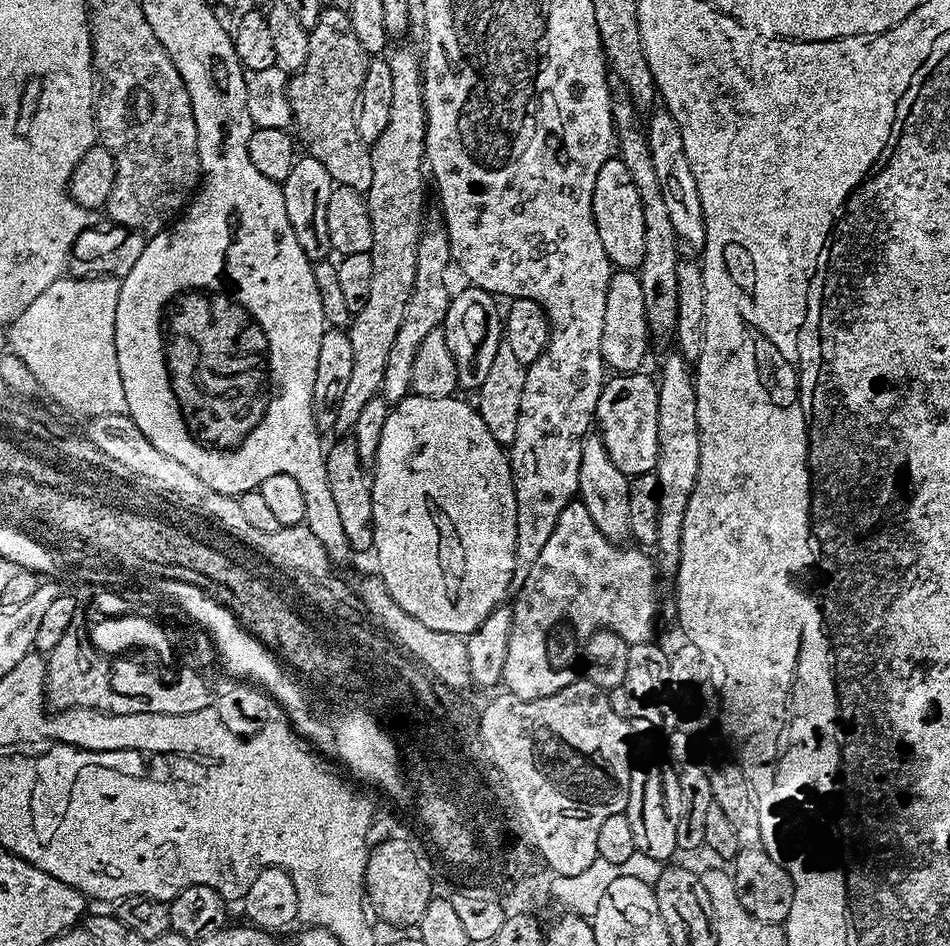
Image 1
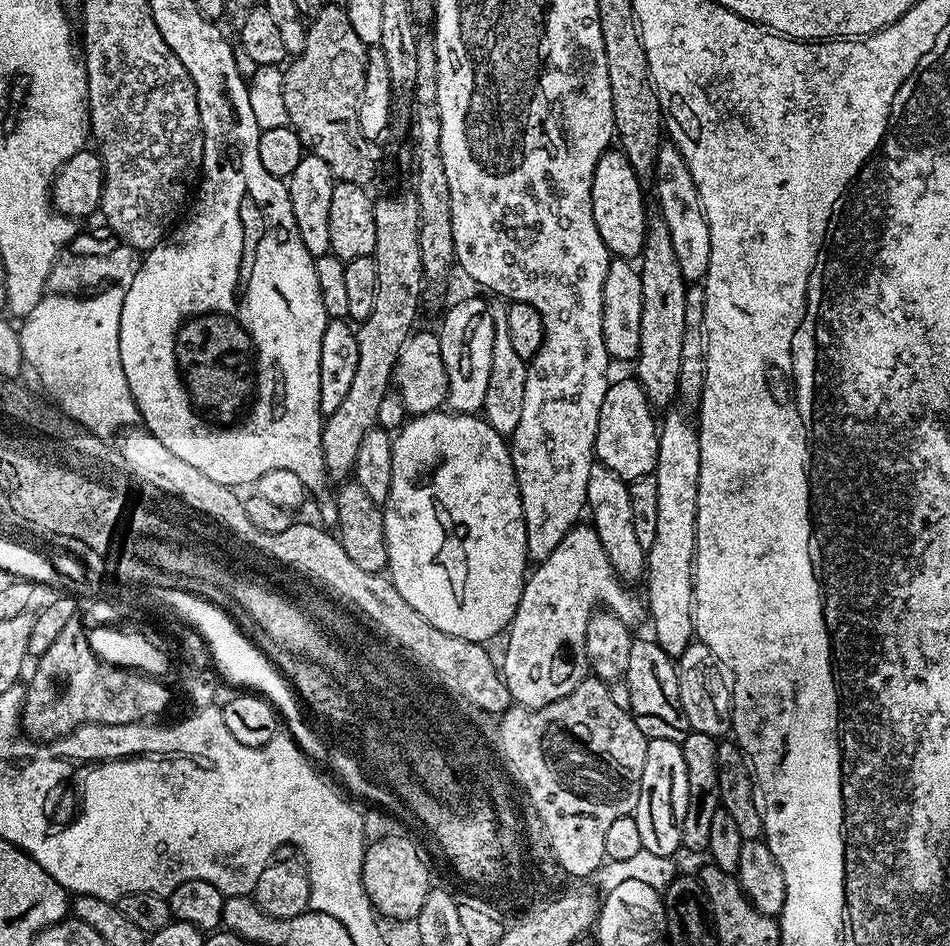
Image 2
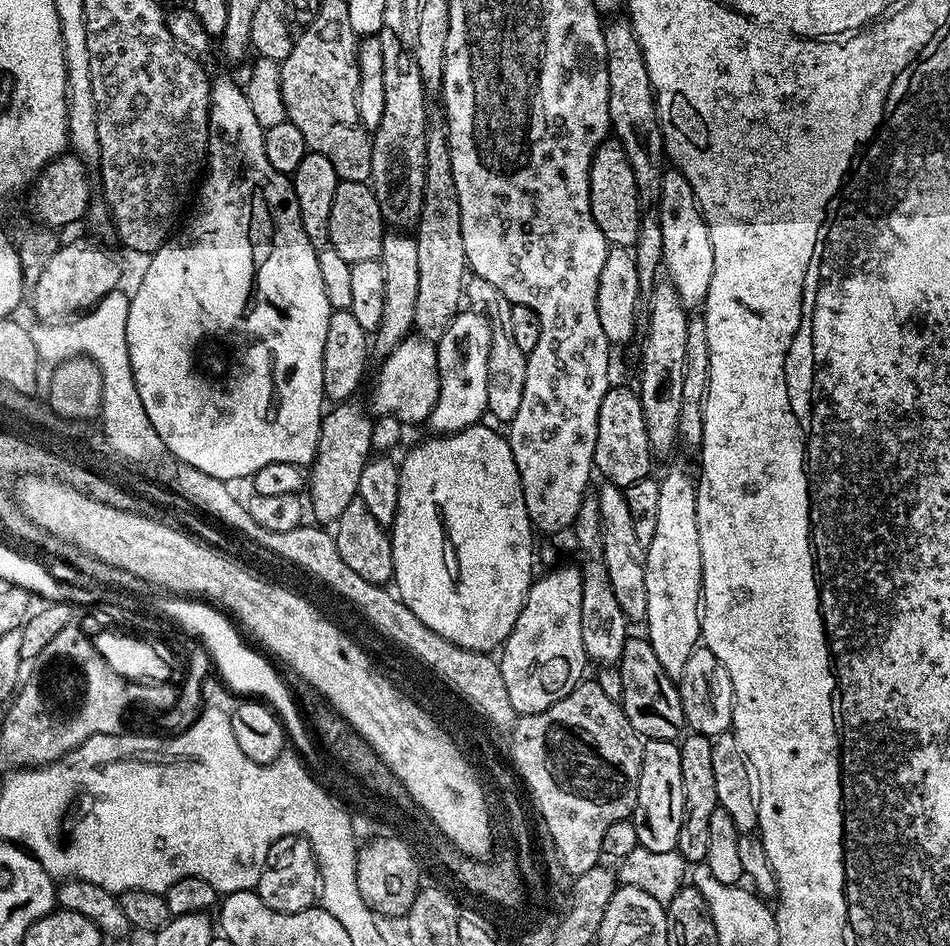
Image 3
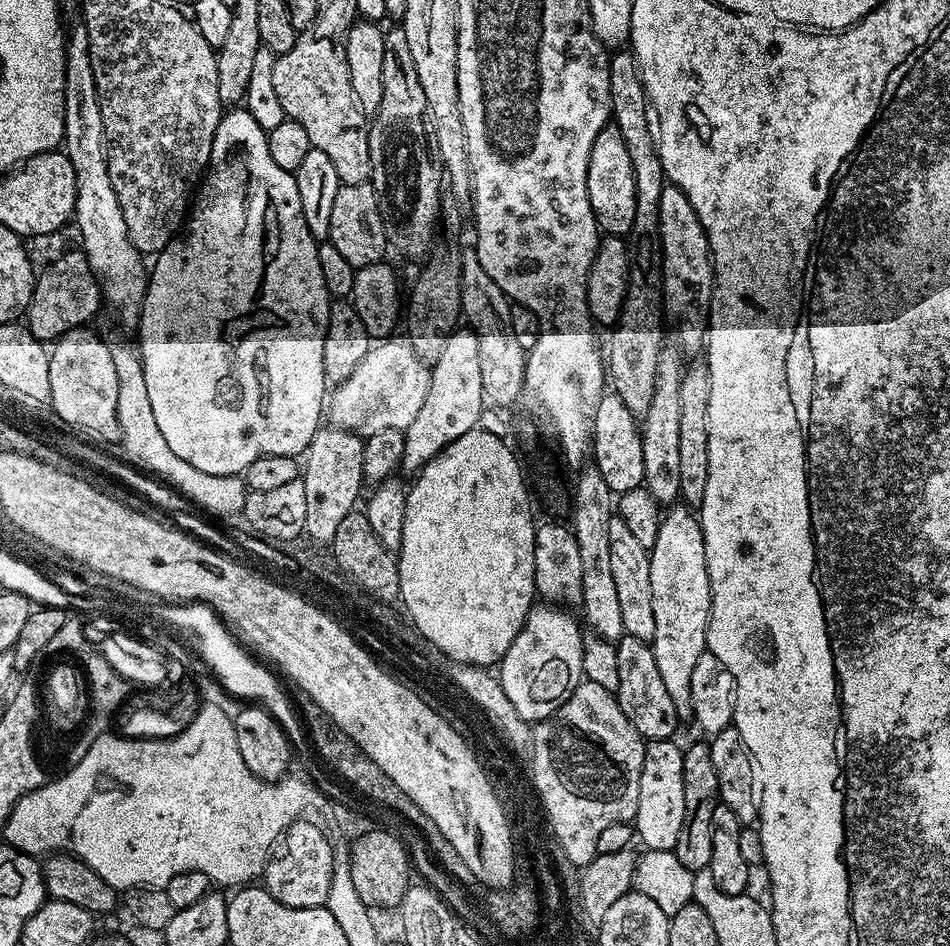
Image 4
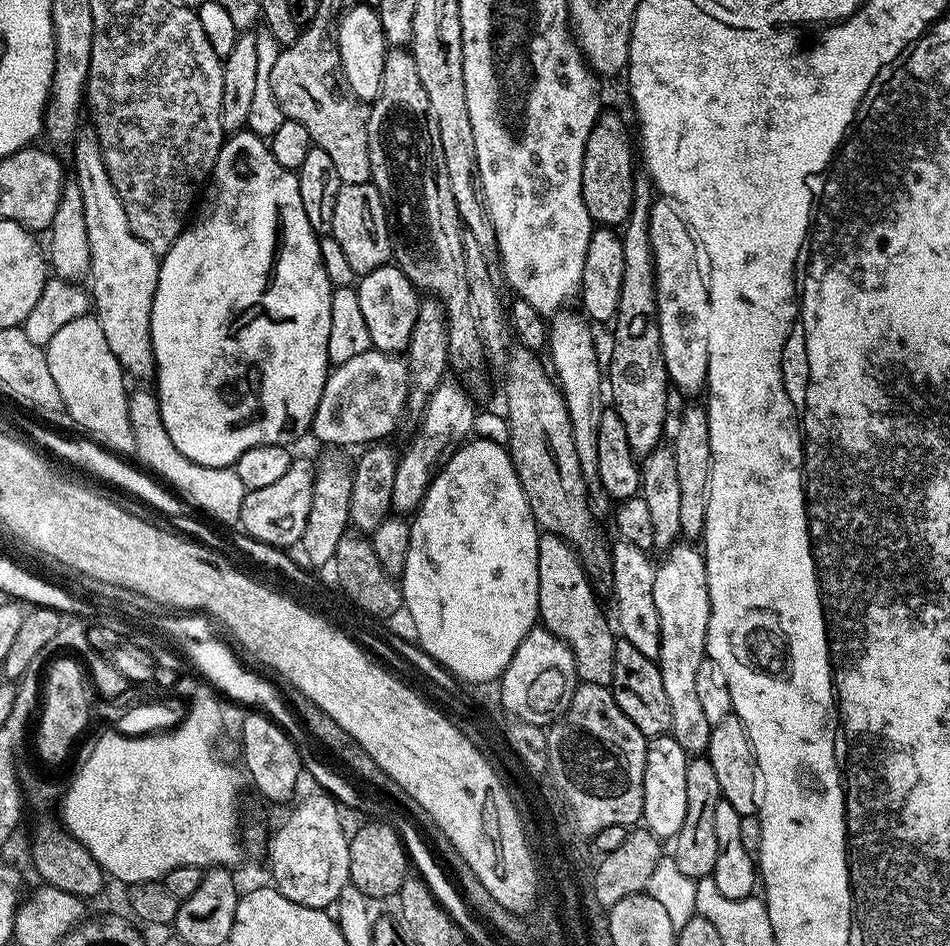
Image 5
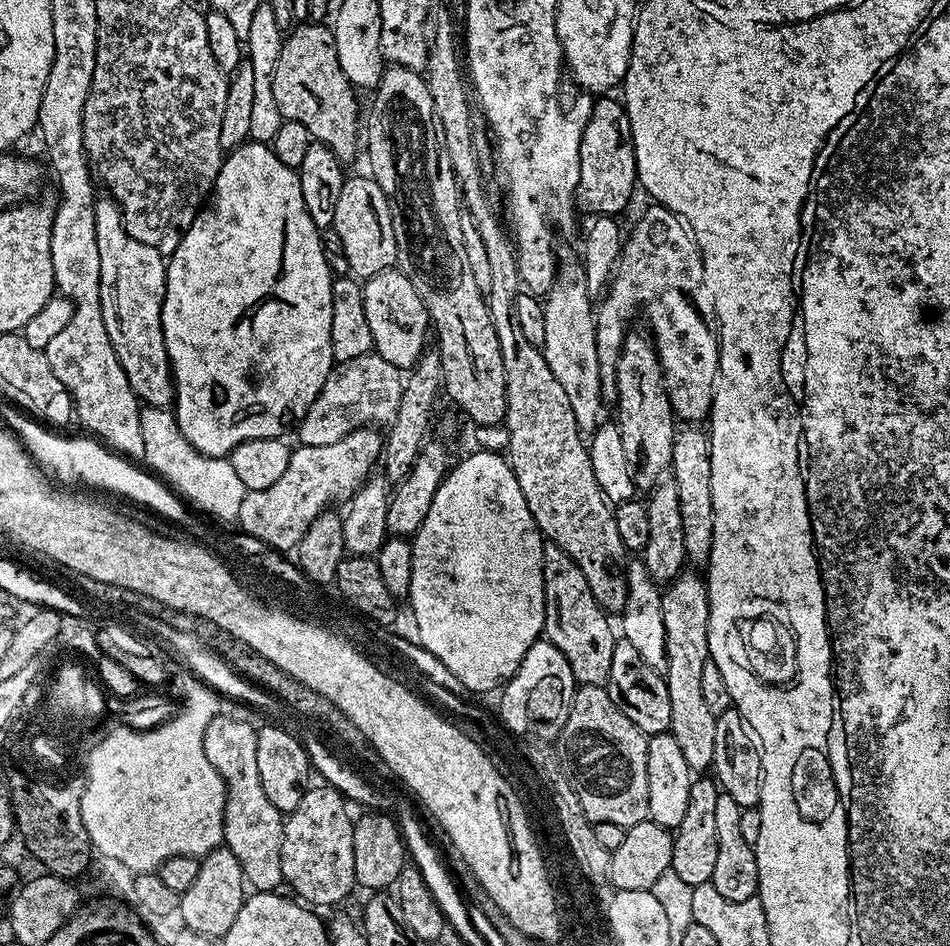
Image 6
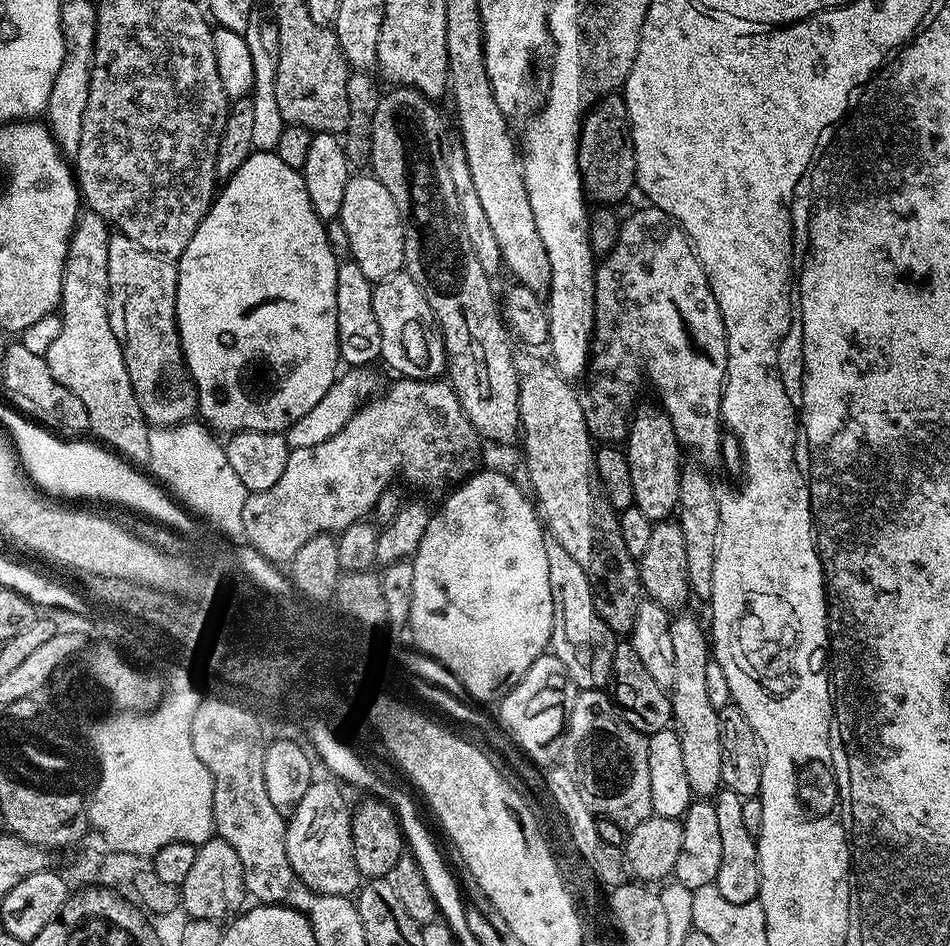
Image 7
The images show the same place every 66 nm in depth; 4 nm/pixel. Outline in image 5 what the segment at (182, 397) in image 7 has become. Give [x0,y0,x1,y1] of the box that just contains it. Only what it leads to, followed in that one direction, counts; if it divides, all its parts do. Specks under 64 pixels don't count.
[70,130,161,381]

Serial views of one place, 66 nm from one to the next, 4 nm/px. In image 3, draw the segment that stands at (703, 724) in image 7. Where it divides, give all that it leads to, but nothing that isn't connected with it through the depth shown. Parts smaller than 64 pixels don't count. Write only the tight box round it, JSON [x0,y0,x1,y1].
[644,468,704,678]

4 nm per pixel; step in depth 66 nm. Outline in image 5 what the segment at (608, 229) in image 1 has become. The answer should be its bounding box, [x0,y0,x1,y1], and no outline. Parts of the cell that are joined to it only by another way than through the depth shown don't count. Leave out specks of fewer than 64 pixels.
[582,111,634,226]

